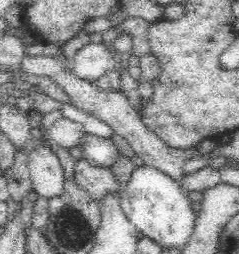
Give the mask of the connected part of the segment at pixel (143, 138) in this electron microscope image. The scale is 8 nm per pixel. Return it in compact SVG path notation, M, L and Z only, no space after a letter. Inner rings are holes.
M25 56L19 69L24 73L31 74L35 77L47 77L53 80L65 95L69 97L68 103L77 107L79 111L87 113L95 117L97 120L107 124L114 135L123 137L129 145L131 145L134 153L139 156L145 165L156 167L159 171L165 172L170 177L173 177L181 186L181 179L183 179L183 167L189 159L195 157L203 157L209 150L212 150L218 142L215 140L203 141L196 146L187 149L173 149L167 147L159 137L153 135L147 127L141 122L138 117L137 111L132 102L129 101L121 91L111 91L98 87L96 83L89 82L88 80L81 80L72 71L71 66L67 65L65 61L59 58L46 57L46 56Z

